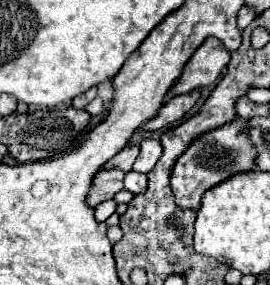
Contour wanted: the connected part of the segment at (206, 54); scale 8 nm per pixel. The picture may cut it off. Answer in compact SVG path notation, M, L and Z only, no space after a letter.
M207 38L189 58L185 64L185 70L181 72L181 78L175 82L175 86L169 90L167 98L187 94L195 88L203 88L207 84L213 84L223 68L229 64L231 52L217 40L217 38Z

